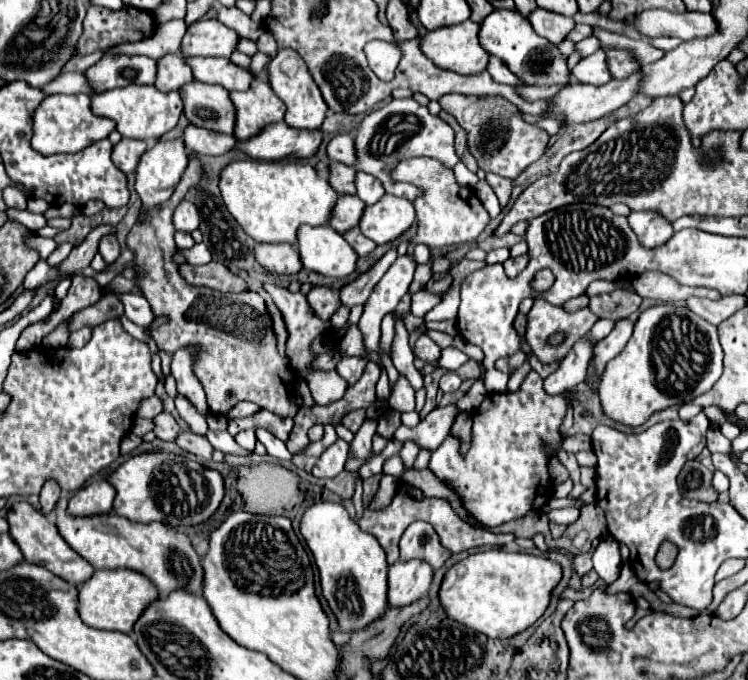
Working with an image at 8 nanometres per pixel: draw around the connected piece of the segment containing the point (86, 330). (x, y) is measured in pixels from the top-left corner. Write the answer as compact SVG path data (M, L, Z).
M84 326L84 328L80 328L80 330L74 330L74 332L70 334L70 346L72 346L72 348L82 348L82 346L86 346L86 342L90 340L90 334L92 334L92 326Z

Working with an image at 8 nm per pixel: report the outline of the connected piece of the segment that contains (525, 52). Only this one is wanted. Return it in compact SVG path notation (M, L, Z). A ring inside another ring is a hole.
M492 10L486 20L480 22L478 40L488 54L498 56L508 64L508 68L522 78L526 84L534 86L550 86L550 84L564 84L570 80L570 70L566 68L566 58L558 52L556 46L548 44L542 36L538 36L532 24L516 10Z

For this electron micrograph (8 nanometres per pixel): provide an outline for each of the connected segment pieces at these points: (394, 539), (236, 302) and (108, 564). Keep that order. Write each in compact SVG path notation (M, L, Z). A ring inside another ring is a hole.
M402 484L392 500L392 504L380 512L372 512L370 508L364 510L362 520L358 522L360 528L368 534L372 534L378 544L384 548L386 552L386 560L388 564L394 564L399 559L399 540L402 532L408 528L408 524L412 524L414 520L426 520L434 526L434 530L440 534L442 544L450 550L450 552L462 552L462 550L470 550L476 546L506 546L514 542L512 534L498 534L494 536L492 532L486 530L476 530L472 526L468 526L462 520L456 520L456 512L450 508L450 504L446 500L438 500L438 498L424 498L422 492L418 488L412 488L408 484Z
M194 158L184 170L170 200L140 212L140 224L136 224L128 234L128 248L136 250L138 270L144 272L140 280L144 298L148 300L154 318L168 318L168 322L158 328L150 326L148 332L156 342L158 350L164 350L170 356L178 348L198 348L194 374L204 386L208 408L212 414L224 416L240 400L248 400L278 416L294 418L298 412L298 406L292 402L292 396L296 392L296 384L292 382L294 372L286 356L278 354L272 318L266 310L262 296L256 292L224 294L212 288L186 284L186 280L182 280L178 272L178 264L174 262L176 230L172 226L172 212L176 204L182 202L184 194L198 184L200 178L202 168L200 162Z
M60 504L56 510L56 528L68 546L94 568L130 568L142 572L156 584L160 596L168 596L172 590L188 590L194 594L202 590L200 556L192 548L188 536L166 524L138 524L114 512L104 516L70 516L66 506Z

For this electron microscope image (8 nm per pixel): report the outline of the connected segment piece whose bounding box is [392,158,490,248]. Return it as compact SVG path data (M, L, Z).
M432 158L404 160L396 166L392 178L402 180L402 182L412 182L424 190L424 194L414 202L416 222L418 222L418 234L414 238L416 242L424 242L432 248L472 242L480 236L480 232L490 222L488 212L484 210L476 194L470 188L462 188L454 180L454 172L448 168L442 168L438 160L432 160Z

